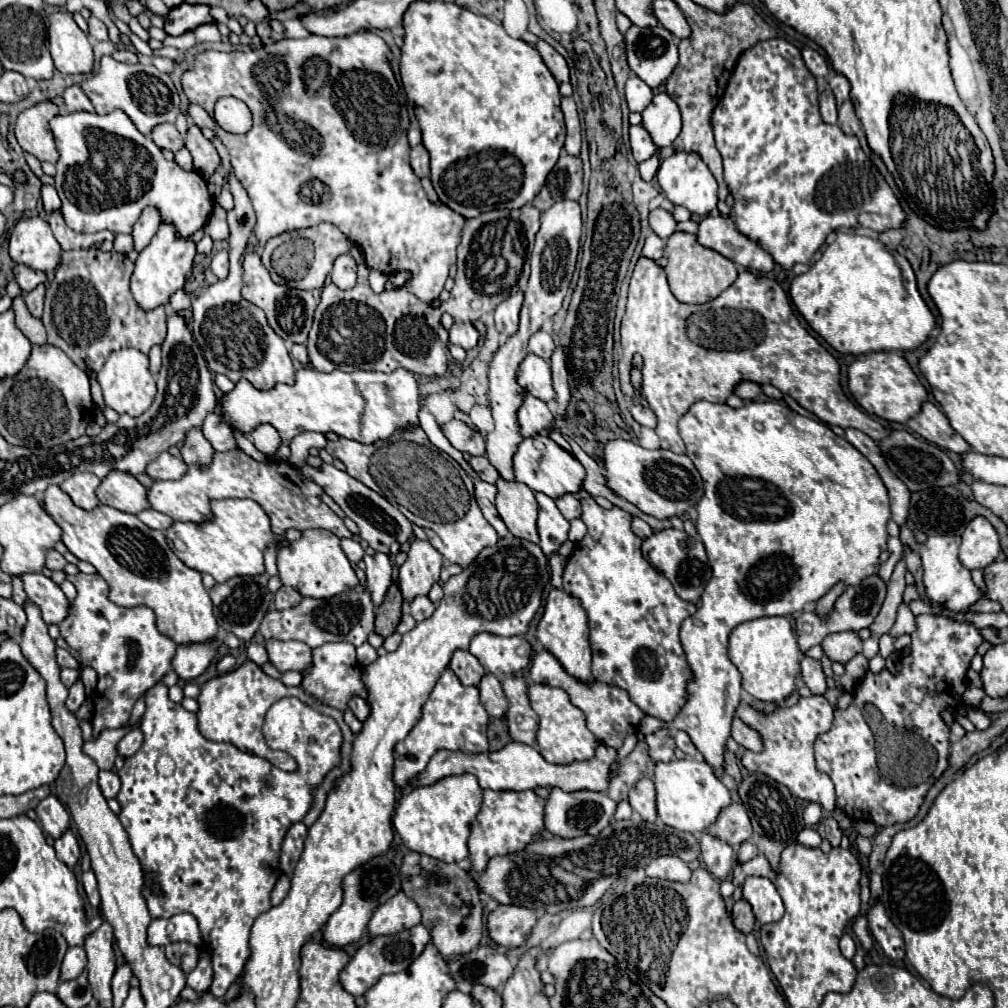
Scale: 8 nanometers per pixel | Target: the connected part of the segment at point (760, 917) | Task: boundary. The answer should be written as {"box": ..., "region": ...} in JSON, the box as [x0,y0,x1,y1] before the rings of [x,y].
{"box":[742,877,784,925],"region":[[[748,877],[742,887],[742,897],[752,905],[756,921],[762,925],[774,923],[784,915],[784,903],[766,877]]]}

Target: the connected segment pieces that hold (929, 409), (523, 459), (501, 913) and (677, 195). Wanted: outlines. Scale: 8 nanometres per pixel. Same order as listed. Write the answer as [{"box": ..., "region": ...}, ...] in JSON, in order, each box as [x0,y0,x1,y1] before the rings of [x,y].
[{"box":[906,401,972,455],"region":[[[926,401],[916,417],[912,417],[906,423],[914,433],[922,435],[926,441],[936,443],[942,449],[954,451],[958,455],[964,455],[972,451],[972,447],[950,427],[948,417],[930,401]]]},{"box":[514,433,586,499],"region":[[[538,433],[538,435],[526,437],[518,445],[518,451],[514,453],[514,475],[520,483],[528,485],[532,491],[540,491],[540,493],[556,499],[564,493],[580,491],[586,471],[568,451],[564,451],[560,445],[556,445],[550,437]]]},{"box":[488,905,536,947],"region":[[[498,905],[488,915],[490,937],[502,947],[520,947],[524,945],[530,929],[536,925],[536,913],[526,907],[516,905]]]},{"box":[658,151,718,215],"region":[[[676,151],[670,157],[666,157],[660,163],[658,169],[658,183],[662,187],[662,191],[666,193],[666,197],[674,203],[674,205],[682,205],[686,209],[690,209],[694,215],[706,215],[712,209],[716,209],[716,201],[718,201],[718,183],[714,179],[714,175],[710,173],[708,165],[702,161],[702,157],[698,153],[686,153],[686,151]]]}]

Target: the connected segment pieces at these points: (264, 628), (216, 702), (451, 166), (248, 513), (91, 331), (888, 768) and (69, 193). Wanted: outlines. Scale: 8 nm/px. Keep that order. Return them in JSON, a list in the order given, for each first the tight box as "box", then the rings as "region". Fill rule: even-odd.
[{"box":[260,591,376,647],"region":[[[344,591],[330,599],[302,599],[300,605],[286,611],[268,611],[260,625],[260,633],[264,639],[296,639],[310,647],[320,647],[330,641],[348,641],[354,647],[360,647],[368,633],[374,631],[376,605],[372,603],[372,595],[368,591]]]},{"box":[196,661,354,775],"region":[[[246,661],[242,663],[240,667],[236,667],[234,671],[228,671],[224,675],[218,675],[218,677],[212,677],[210,681],[206,681],[202,687],[200,687],[200,695],[198,695],[198,711],[196,711],[196,717],[198,717],[198,729],[200,733],[210,739],[210,741],[222,741],[222,743],[234,743],[236,747],[240,747],[242,751],[248,751],[248,753],[256,753],[264,759],[268,759],[272,765],[280,767],[282,771],[296,771],[296,761],[286,755],[284,751],[272,751],[266,741],[264,741],[264,735],[262,735],[262,723],[264,723],[264,715],[266,711],[270,709],[270,705],[280,697],[280,695],[294,695],[294,697],[302,697],[304,703],[316,707],[320,713],[324,715],[330,715],[332,719],[336,719],[336,723],[340,723],[340,729],[342,729],[342,735],[344,735],[344,761],[340,763],[340,767],[336,767],[336,773],[332,775],[344,775],[348,769],[350,769],[350,751],[352,751],[352,739],[354,735],[350,735],[350,727],[346,725],[344,717],[342,717],[342,711],[338,709],[332,709],[328,705],[320,705],[316,703],[310,695],[304,693],[302,687],[286,687],[280,679],[272,679],[268,677],[256,663],[252,661]]]},{"box":[400,1,566,217],"region":[[[416,1],[408,7],[402,19],[404,25],[404,45],[401,47],[400,77],[402,85],[406,91],[406,97],[414,109],[414,115],[420,123],[422,129],[422,139],[424,147],[430,153],[430,169],[432,169],[432,183],[434,189],[444,205],[448,205],[452,211],[460,213],[462,217],[478,217],[484,211],[506,207],[506,209],[520,209],[526,203],[530,203],[546,183],[548,173],[558,161],[560,149],[564,147],[564,137],[566,137],[566,125],[564,125],[564,115],[560,111],[560,93],[558,93],[558,83],[552,79],[552,73],[540,59],[540,53],[528,45],[522,39],[512,39],[500,23],[490,21],[488,17],[476,15],[468,11],[466,7],[458,7],[454,3],[446,1]]]},{"box":[166,499,274,583],"region":[[[214,499],[210,503],[212,519],[204,523],[174,523],[166,531],[166,541],[174,555],[188,567],[210,573],[216,583],[224,583],[236,575],[262,575],[264,549],[274,539],[270,519],[252,499]]]},{"box":[42,247,166,371],"region":[[[98,247],[66,251],[62,253],[62,261],[56,267],[54,281],[46,289],[46,303],[42,323],[48,333],[48,343],[62,349],[82,371],[100,371],[112,351],[132,347],[140,353],[148,355],[154,345],[162,345],[166,337],[166,307],[156,307],[156,311],[140,311],[130,293],[130,277],[134,263],[116,251],[104,253]]]},{"box":[814,615,984,827],"region":[[[918,615],[910,653],[900,659],[898,675],[888,669],[882,669],[880,673],[868,669],[856,685],[848,709],[834,711],[830,731],[820,735],[814,745],[816,767],[832,779],[838,809],[850,819],[866,819],[880,827],[888,827],[894,823],[908,823],[920,811],[928,789],[948,769],[950,727],[944,723],[942,711],[948,707],[960,709],[964,705],[962,695],[968,689],[966,673],[982,641],[984,637],[980,629],[972,623],[954,621],[944,615]]]},{"box":[50,111,212,237],"region":[[[86,111],[64,113],[52,119],[50,129],[60,153],[54,187],[62,201],[60,213],[70,229],[80,233],[96,233],[102,229],[132,233],[134,223],[148,205],[158,207],[162,219],[174,223],[182,237],[192,237],[204,227],[212,211],[212,199],[204,177],[196,171],[184,171],[176,161],[166,161],[156,143],[144,137],[124,111],[112,111],[108,115]],[[88,133],[100,133],[98,151],[88,145]],[[92,155],[104,155],[106,169],[100,169],[100,165],[84,169],[88,161],[92,163]]]}]

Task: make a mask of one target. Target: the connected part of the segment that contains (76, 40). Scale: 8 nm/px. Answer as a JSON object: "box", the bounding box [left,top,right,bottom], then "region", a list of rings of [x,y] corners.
{"box":[48,11,94,75],"region":[[[56,11],[48,17],[48,21],[50,21],[48,39],[54,67],[60,73],[68,75],[90,73],[94,65],[92,47],[88,37],[80,31],[76,21],[72,19],[72,13]]]}

